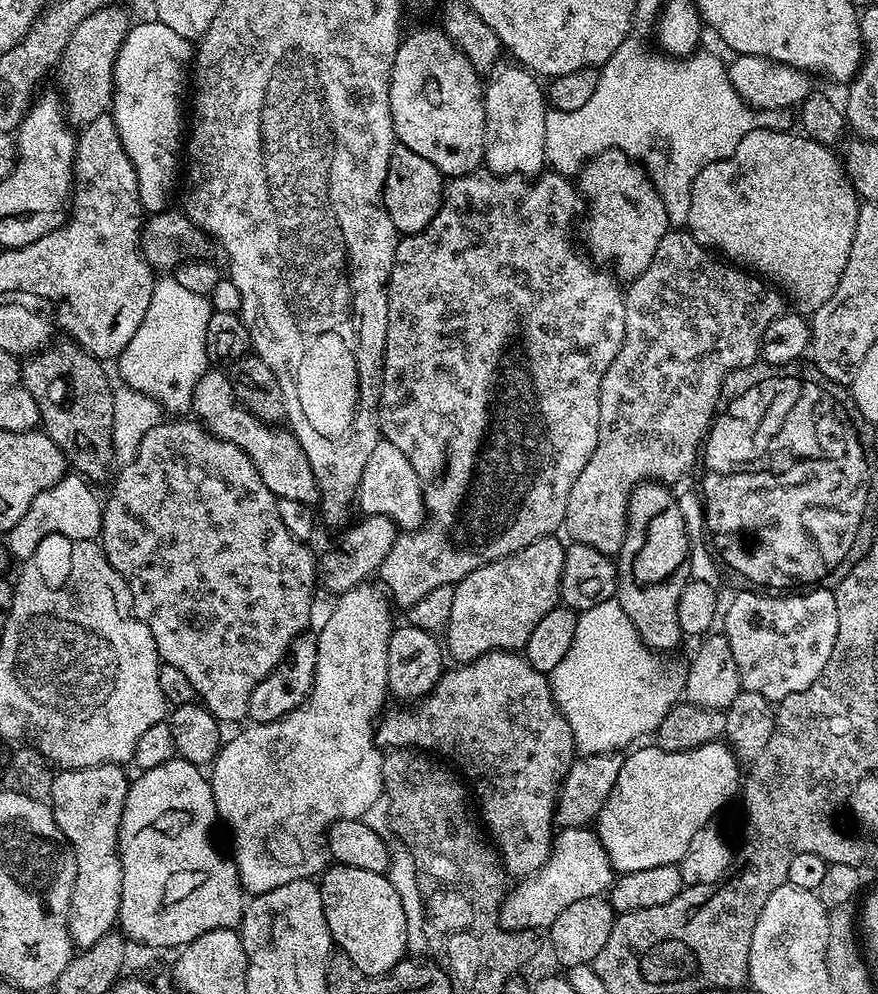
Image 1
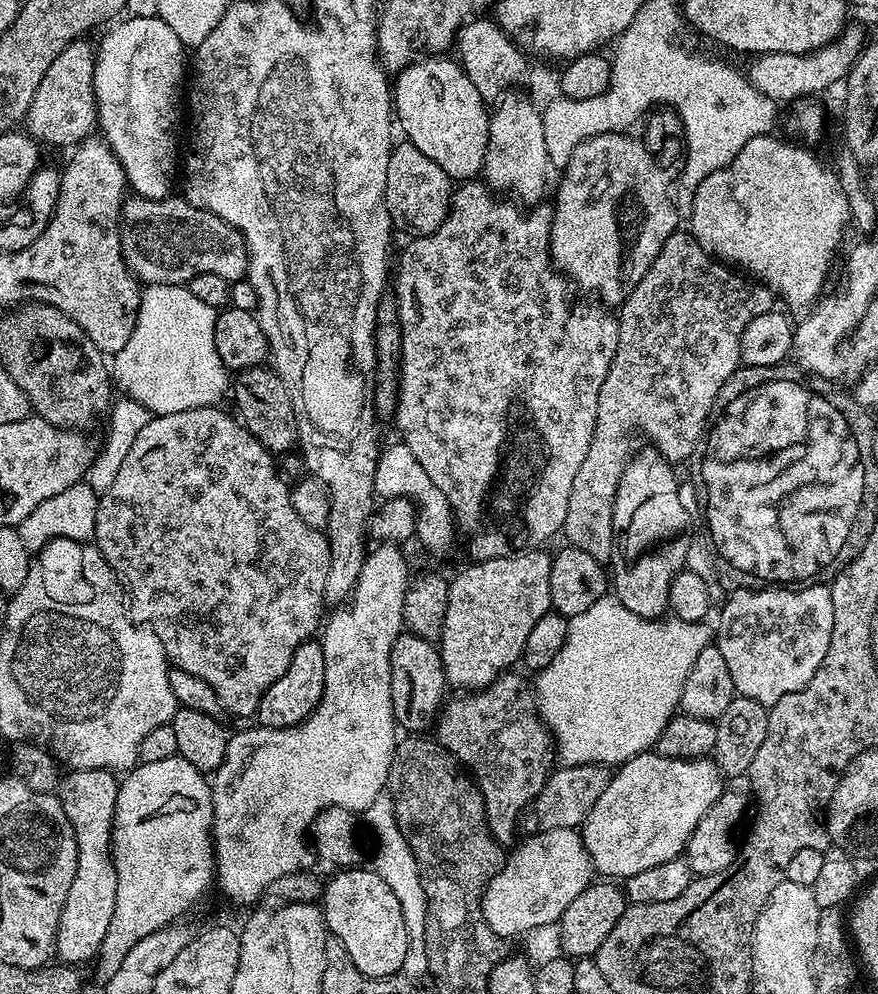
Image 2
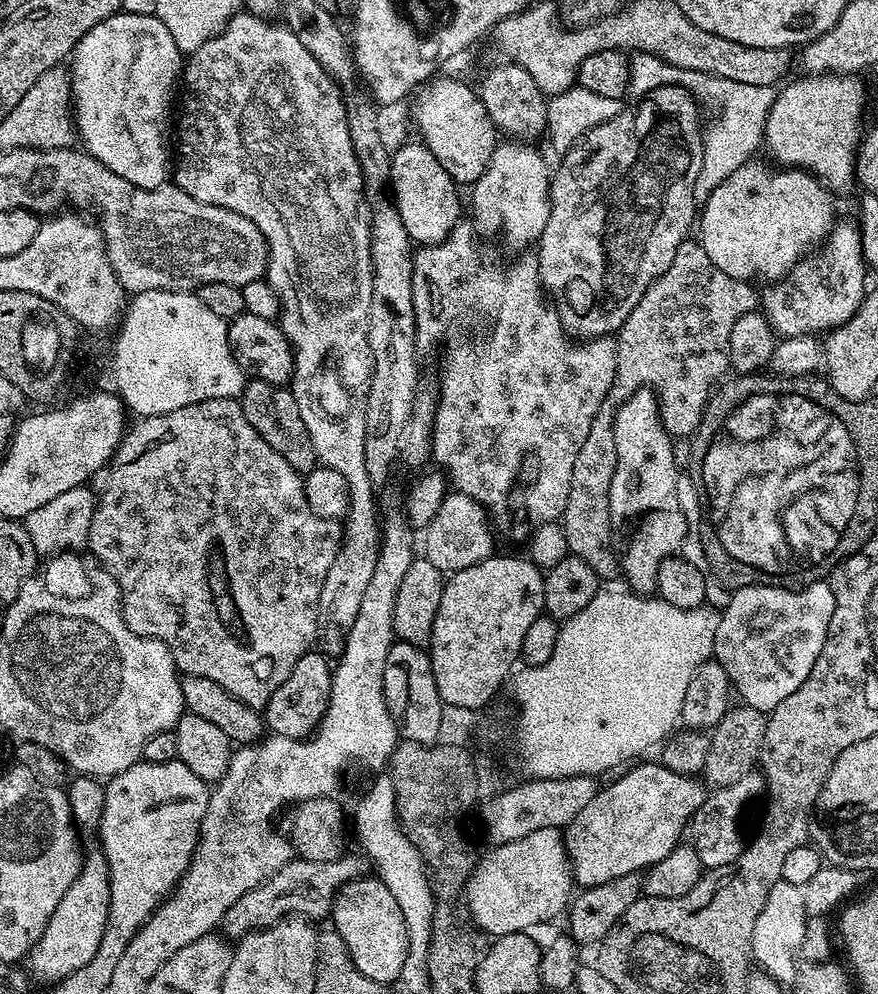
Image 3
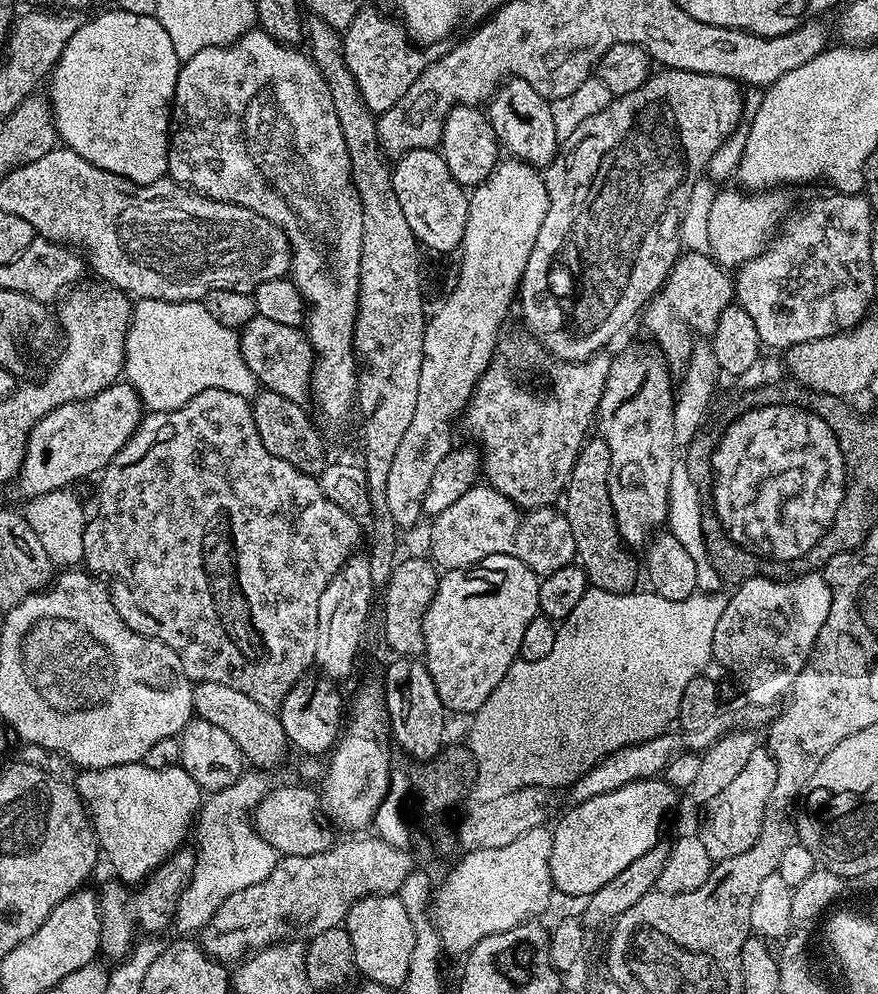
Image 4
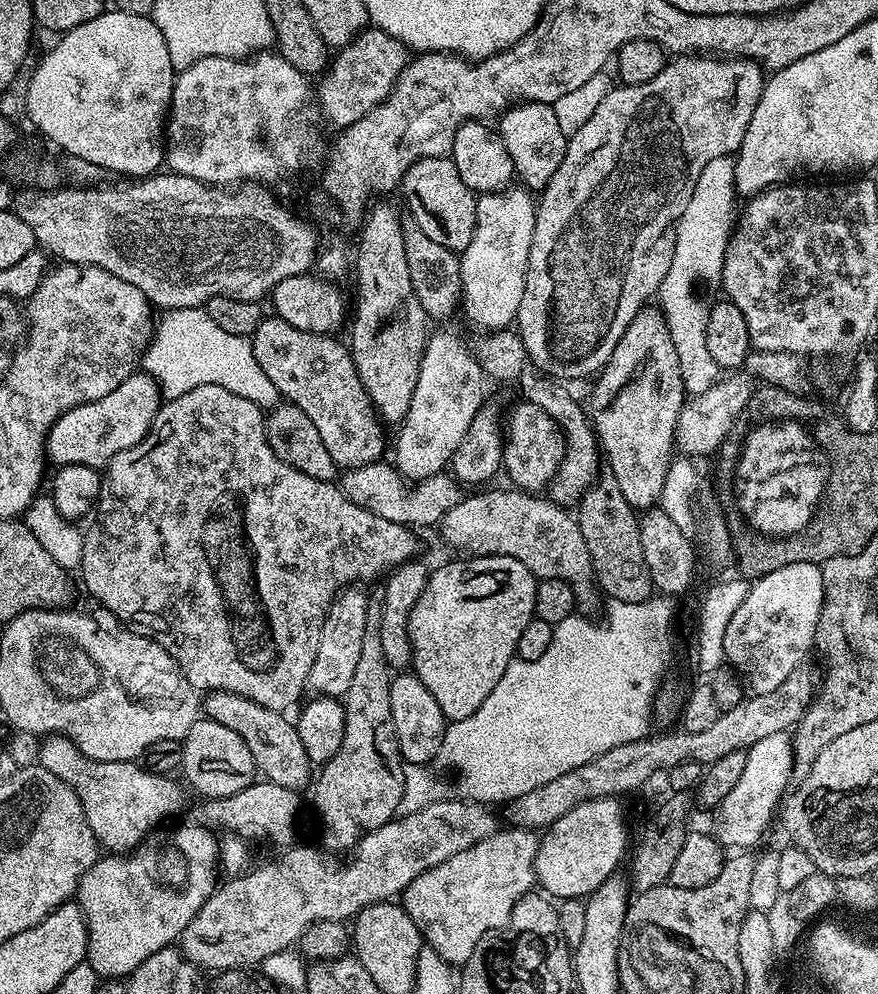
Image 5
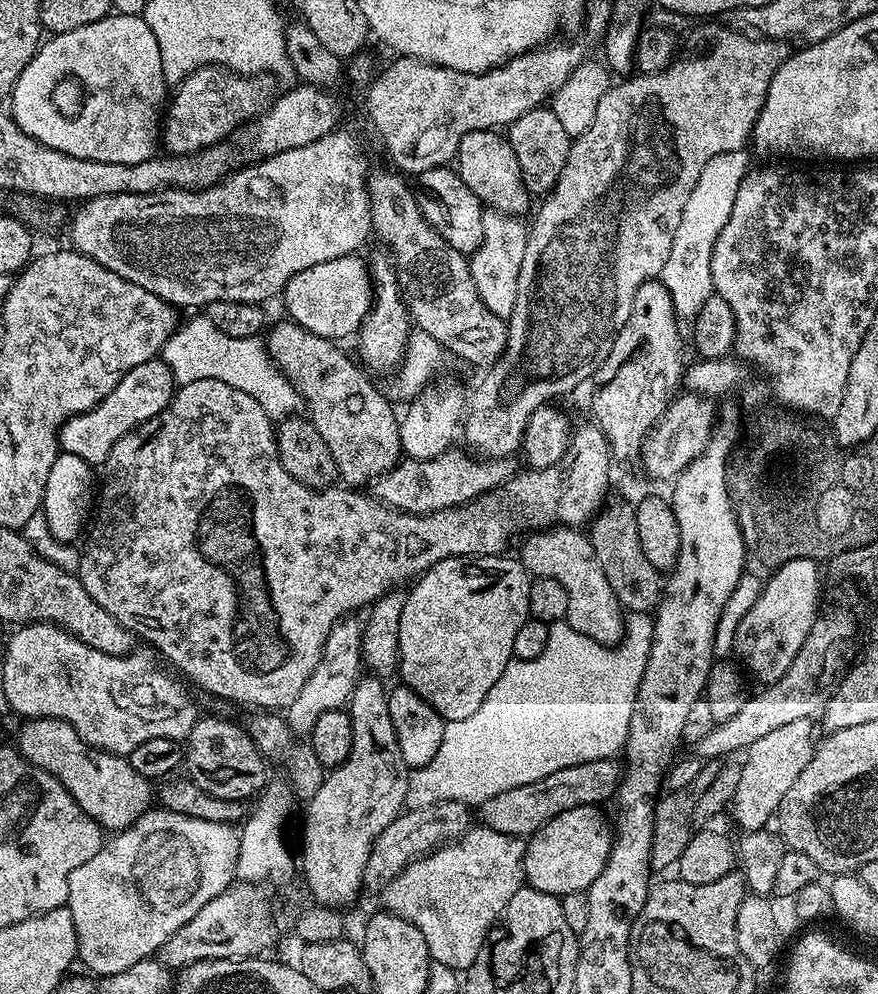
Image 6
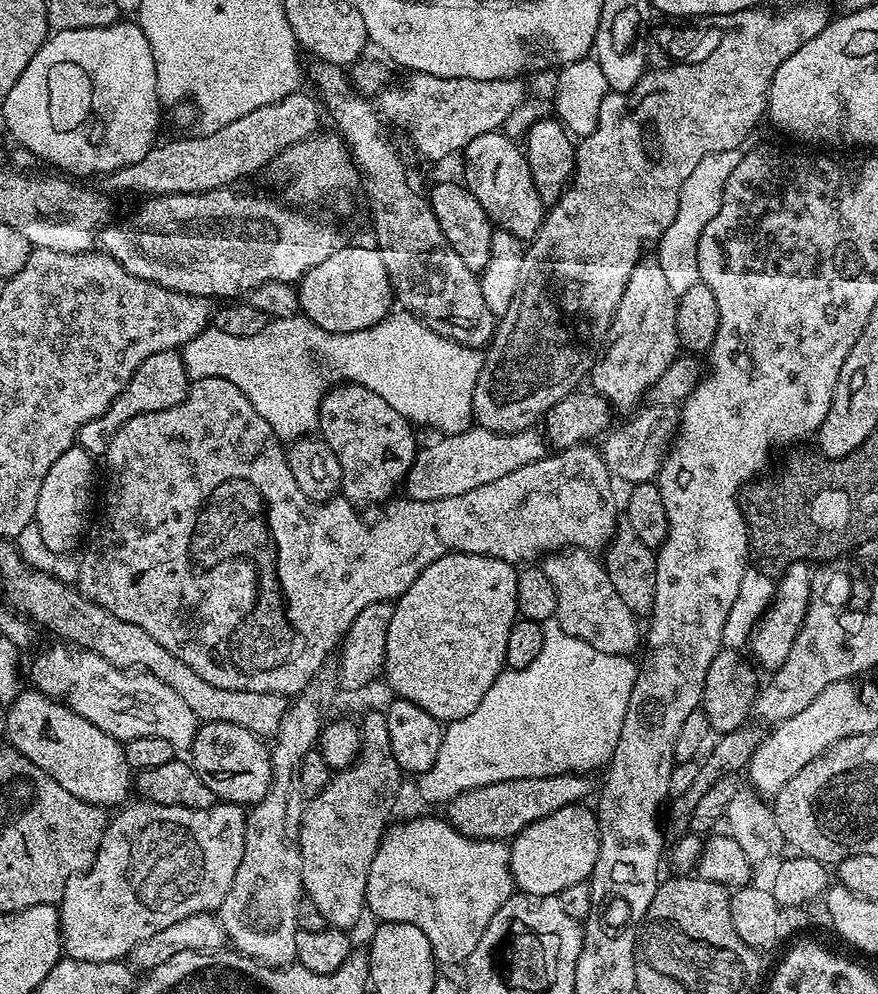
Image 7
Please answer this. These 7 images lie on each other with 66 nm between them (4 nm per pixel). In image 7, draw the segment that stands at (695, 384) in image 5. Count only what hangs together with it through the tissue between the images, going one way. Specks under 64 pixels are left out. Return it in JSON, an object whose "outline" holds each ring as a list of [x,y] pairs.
{"outline":[[[740,148],[706,154],[706,158],[702,158],[702,162],[694,166],[694,174],[686,178],[678,198],[678,214],[674,214],[674,222],[666,226],[663,237],[655,249],[657,252],[654,252],[654,258],[662,266],[670,290],[679,294],[690,290],[690,286],[700,283],[698,238],[702,238],[702,230],[706,230],[714,214],[718,214],[718,206],[722,206],[722,194],[726,190],[726,182],[729,181],[730,174],[734,174],[734,166],[738,166],[738,162],[742,162],[743,157],[744,152]]]}

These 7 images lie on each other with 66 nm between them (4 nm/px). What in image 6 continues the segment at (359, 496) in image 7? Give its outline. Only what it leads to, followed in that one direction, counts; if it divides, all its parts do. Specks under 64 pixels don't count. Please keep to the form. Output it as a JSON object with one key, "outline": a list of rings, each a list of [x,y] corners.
{"outline":[[[287,318],[281,320],[281,324],[276,324],[273,328],[271,325],[267,329],[268,355],[272,357],[276,367],[287,376],[289,382],[296,385],[296,391],[302,397],[303,407],[308,407],[307,419],[311,420],[318,434],[322,434],[322,442],[330,446],[330,454],[334,454],[337,477],[348,486],[371,485],[372,481],[377,480],[383,472],[395,468],[402,459],[398,412],[392,409],[391,402],[372,385],[373,377],[363,367],[358,368],[340,349],[343,347],[337,341],[310,334],[305,328],[299,328]]]}

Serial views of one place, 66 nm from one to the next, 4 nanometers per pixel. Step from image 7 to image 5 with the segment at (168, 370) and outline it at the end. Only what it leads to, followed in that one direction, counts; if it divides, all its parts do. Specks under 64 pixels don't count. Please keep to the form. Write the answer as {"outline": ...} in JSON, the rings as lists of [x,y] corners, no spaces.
{"outline":[[[137,370],[126,377],[118,390],[110,390],[106,398],[74,406],[48,431],[46,456],[53,465],[90,466],[103,469],[122,450],[142,442],[154,422],[156,412],[162,403],[160,388],[156,379],[143,370]]]}

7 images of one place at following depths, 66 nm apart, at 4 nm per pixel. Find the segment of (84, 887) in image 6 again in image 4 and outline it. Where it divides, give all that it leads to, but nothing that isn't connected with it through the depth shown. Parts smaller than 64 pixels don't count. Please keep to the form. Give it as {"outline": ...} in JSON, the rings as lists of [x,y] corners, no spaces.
{"outline":[[[181,847],[179,852],[172,853],[142,886],[135,889],[136,896],[132,896],[133,889],[123,882],[111,882],[104,889],[99,889],[100,902],[100,950],[99,955],[112,962],[119,962],[132,951],[137,939],[136,927],[140,927],[144,934],[160,934],[164,927],[173,923],[176,914],[176,903],[184,888],[192,880],[192,871],[196,865],[196,853],[191,847]]]}

